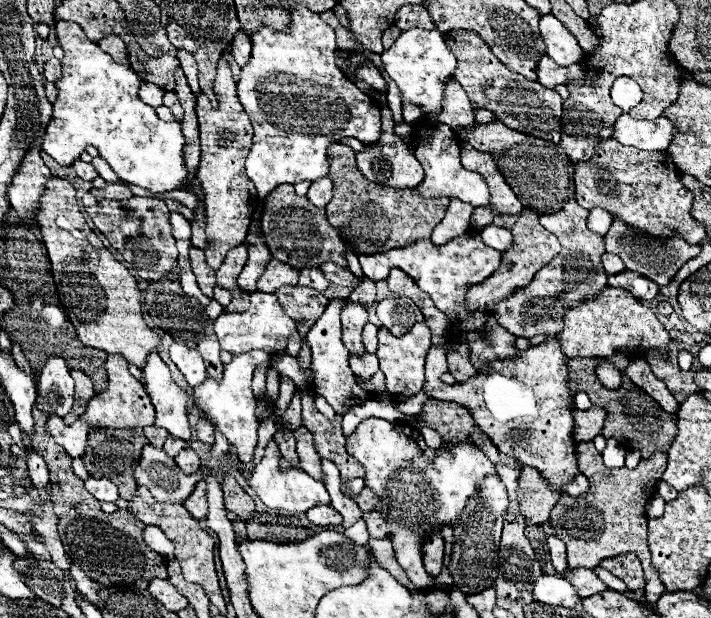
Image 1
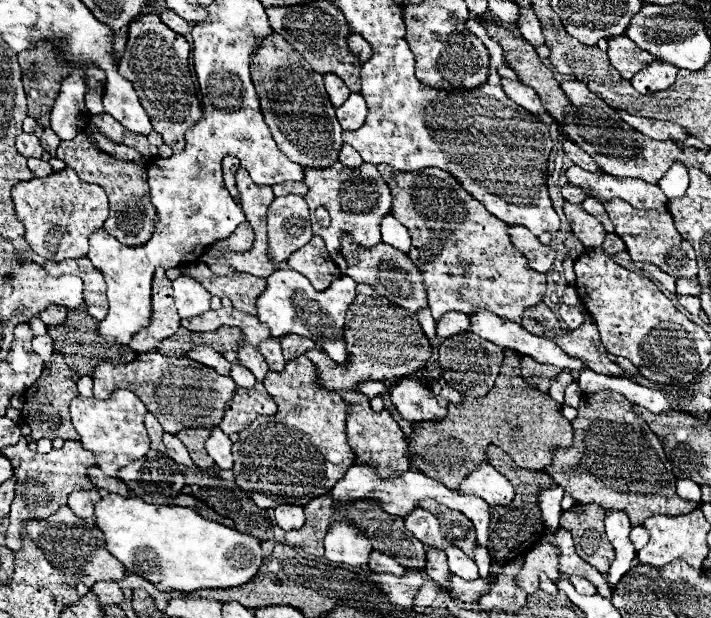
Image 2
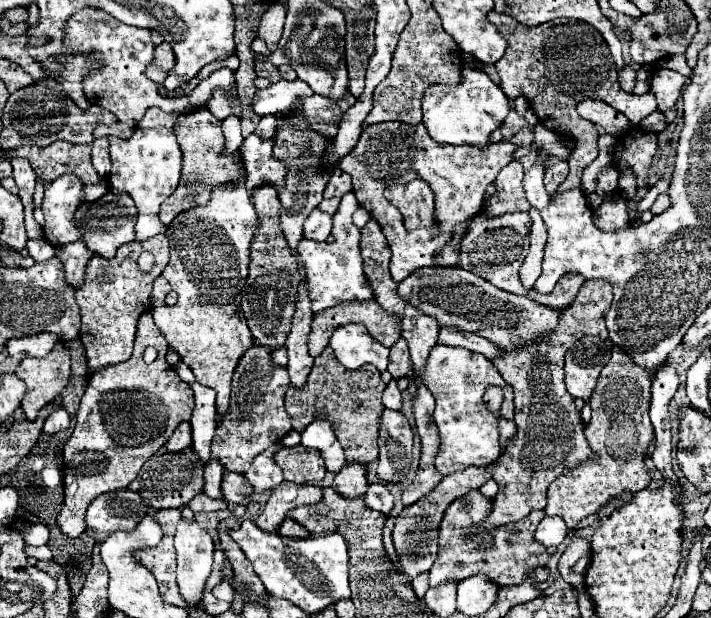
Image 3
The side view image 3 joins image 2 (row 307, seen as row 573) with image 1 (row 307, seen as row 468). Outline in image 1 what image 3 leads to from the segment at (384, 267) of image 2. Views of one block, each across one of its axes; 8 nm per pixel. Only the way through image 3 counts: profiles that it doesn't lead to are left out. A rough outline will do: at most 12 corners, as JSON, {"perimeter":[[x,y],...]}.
{"perimeter":[[524,208],[514,244],[466,294],[470,314],[492,310],[558,252],[560,242]]}

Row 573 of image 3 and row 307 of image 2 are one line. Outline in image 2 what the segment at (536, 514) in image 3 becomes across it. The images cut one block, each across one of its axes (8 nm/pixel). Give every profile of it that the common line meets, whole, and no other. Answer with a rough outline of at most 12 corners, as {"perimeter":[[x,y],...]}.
{"perimeter":[[440,168],[378,170],[434,320],[544,300],[492,216]]}

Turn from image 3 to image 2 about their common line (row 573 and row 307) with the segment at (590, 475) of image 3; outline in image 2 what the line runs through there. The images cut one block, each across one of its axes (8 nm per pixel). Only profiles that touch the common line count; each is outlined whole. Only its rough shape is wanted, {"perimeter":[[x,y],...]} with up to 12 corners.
{"perimeter":[[562,304],[560,320],[568,328],[576,328],[584,322],[582,312],[574,306]]}

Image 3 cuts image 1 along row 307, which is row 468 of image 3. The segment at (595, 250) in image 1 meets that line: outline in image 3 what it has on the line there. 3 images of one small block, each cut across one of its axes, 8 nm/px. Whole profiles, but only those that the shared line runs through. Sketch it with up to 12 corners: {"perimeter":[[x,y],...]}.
{"perimeter":[[584,282],[552,336],[494,360],[516,440],[474,532],[544,510],[552,480],[596,460],[564,354],[608,338],[612,286]]}

